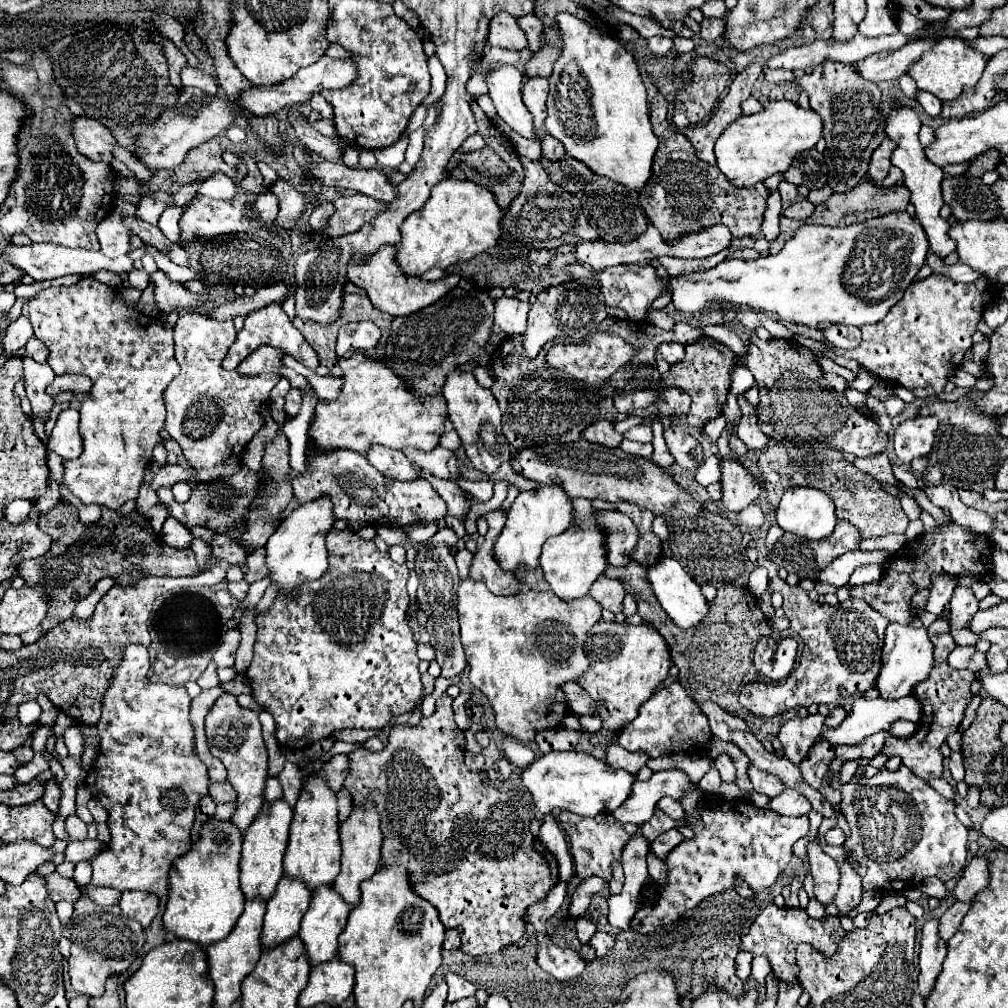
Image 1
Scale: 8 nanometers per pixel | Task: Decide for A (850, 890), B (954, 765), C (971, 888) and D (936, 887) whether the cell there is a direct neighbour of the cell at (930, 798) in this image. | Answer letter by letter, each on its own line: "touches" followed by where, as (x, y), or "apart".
A: touches (856, 873)
B: apart
C: touches (964, 866)
D: touches (932, 877)

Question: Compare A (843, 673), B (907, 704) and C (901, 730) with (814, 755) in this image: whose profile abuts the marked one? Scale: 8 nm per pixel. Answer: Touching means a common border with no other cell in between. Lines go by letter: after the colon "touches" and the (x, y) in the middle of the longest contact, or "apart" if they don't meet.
A: apart
B: touches (825, 741)
C: apart

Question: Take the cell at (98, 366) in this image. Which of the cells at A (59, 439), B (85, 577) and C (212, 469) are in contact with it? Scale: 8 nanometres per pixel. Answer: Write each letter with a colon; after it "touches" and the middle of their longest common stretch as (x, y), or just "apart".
A: touches (80, 437)
B: touches (110, 508)
C: touches (171, 379)

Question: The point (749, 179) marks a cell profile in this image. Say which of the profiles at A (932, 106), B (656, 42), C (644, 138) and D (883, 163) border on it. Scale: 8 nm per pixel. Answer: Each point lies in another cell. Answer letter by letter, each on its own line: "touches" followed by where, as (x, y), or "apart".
A: apart
B: apart
C: apart
D: apart

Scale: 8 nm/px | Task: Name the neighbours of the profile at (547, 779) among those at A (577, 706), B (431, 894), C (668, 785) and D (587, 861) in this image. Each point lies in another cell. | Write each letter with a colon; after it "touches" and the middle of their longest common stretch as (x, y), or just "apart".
A: apart
B: touches (528, 791)
C: touches (626, 798)
D: touches (585, 816)

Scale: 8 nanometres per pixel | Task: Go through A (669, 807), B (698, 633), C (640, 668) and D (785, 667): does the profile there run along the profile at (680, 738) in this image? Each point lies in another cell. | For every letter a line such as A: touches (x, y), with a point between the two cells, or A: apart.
A: apart
B: touches (686, 691)
C: touches (637, 712)
D: apart

